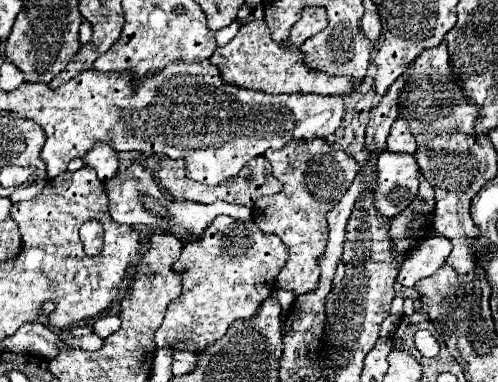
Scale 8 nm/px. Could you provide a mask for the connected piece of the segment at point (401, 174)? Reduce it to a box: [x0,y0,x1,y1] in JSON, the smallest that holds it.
[375,150,419,218]

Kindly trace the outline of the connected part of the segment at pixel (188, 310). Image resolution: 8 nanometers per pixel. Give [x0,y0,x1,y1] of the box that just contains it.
[155,216,287,352]

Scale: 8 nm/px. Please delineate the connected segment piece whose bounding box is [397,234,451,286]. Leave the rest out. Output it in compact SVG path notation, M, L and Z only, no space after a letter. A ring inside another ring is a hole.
M439 234L423 238L421 244L415 246L407 254L407 260L401 264L397 282L401 286L413 286L417 280L435 274L445 264L449 252L451 252L451 242L447 238Z

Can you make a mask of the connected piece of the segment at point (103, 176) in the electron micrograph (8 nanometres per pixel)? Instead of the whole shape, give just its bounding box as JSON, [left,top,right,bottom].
[83,144,119,182]

